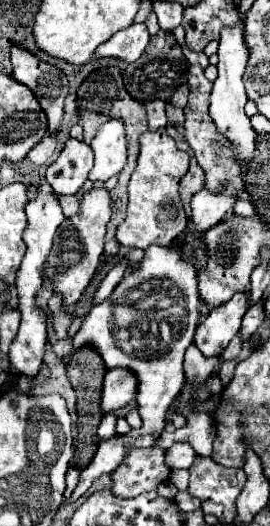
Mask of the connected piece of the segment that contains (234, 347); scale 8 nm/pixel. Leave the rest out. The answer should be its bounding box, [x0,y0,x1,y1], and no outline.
[221,335,241,361]

